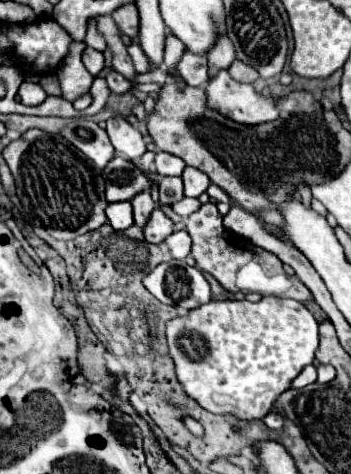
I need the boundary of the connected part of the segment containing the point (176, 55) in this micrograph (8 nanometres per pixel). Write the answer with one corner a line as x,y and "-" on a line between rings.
168,34
168,36
166,36
166,50
164,50
164,64
166,64
168,76
170,76
172,80
176,80
176,84
178,84
180,88
184,88
186,82
178,76
178,72
176,72
176,64
180,62
180,58
182,58
184,52
186,52
184,44
182,44
174,34

